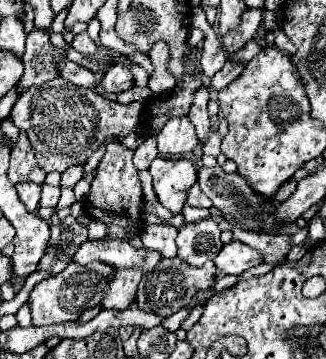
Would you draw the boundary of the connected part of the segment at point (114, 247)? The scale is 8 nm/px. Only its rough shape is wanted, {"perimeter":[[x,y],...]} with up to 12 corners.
{"perimeter":[[123,240],[83,242],[73,262],[103,262],[113,268],[155,268],[147,254]]}

